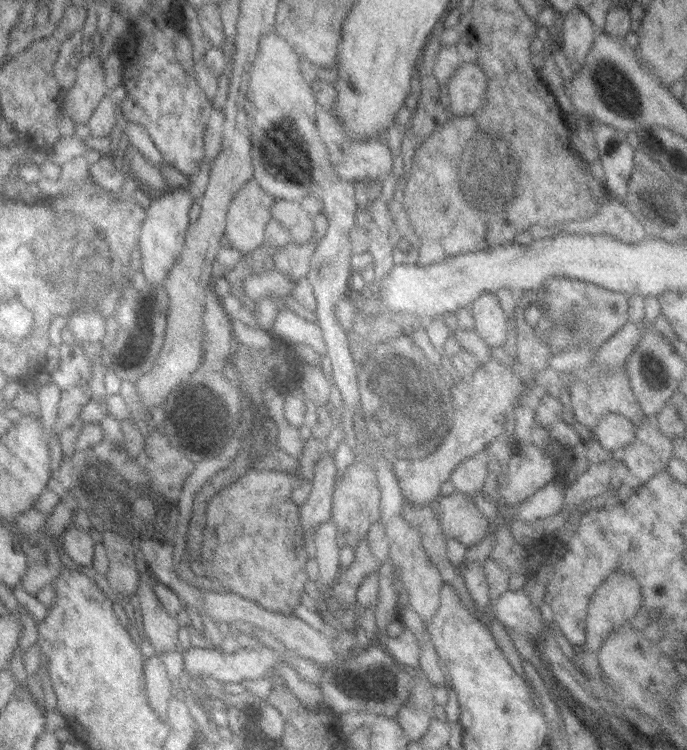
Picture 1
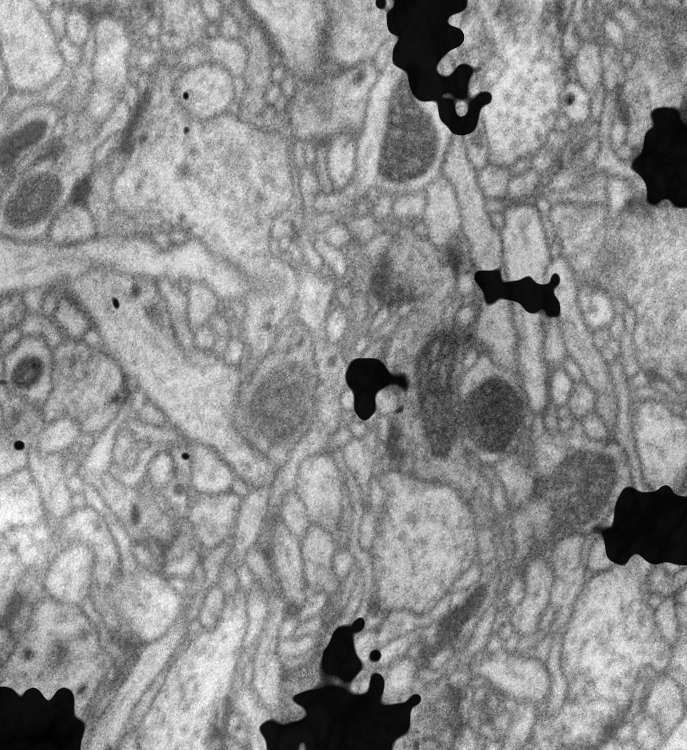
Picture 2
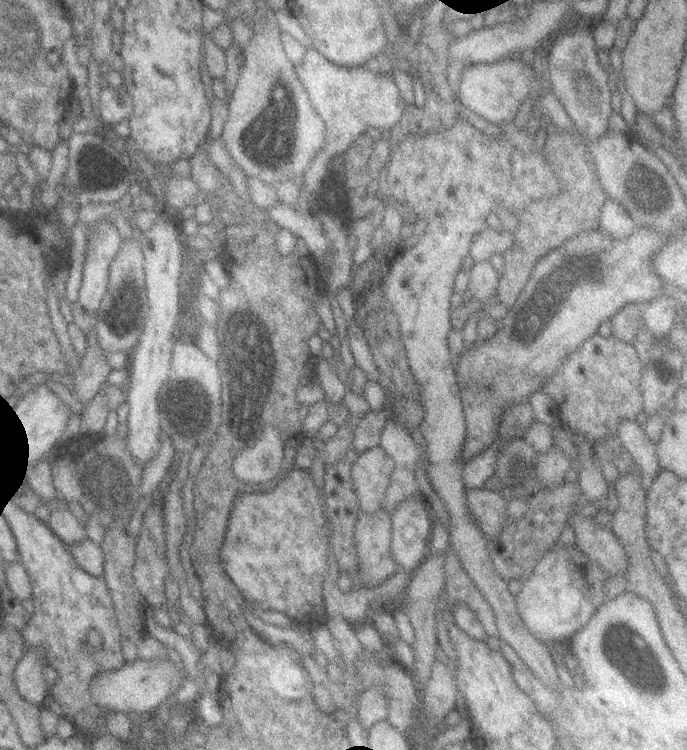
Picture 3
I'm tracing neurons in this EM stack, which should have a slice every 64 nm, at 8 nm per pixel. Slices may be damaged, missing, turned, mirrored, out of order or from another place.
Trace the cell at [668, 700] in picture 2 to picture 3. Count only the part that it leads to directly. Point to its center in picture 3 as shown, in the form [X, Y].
[28, 678]

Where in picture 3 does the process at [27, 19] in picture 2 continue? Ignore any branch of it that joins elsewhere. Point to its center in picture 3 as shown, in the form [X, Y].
[650, 61]

